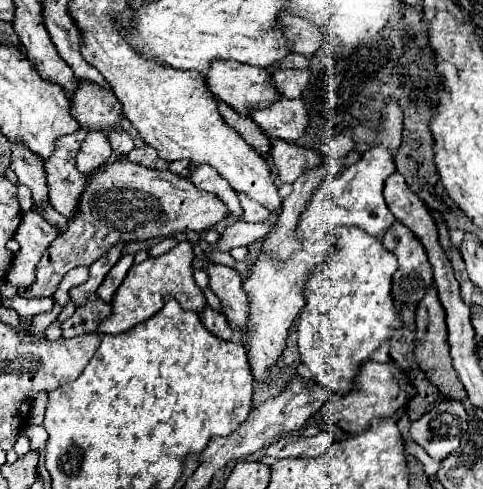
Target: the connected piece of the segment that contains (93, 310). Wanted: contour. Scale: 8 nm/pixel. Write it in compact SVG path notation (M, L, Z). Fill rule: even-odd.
M95 294L87 296L87 302L75 310L71 318L61 324L63 336L79 336L85 332L97 332L97 326L103 318L111 314L111 304L103 302Z

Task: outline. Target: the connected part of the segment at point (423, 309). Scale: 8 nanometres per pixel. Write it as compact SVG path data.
M431 288L423 300L417 306L417 316L415 316L415 324L417 324L417 338L415 338L415 356L419 362L419 368L429 376L429 380L449 398L455 400L463 400L465 398L465 388L461 386L457 372L451 364L451 356L449 356L449 342L447 342L447 326L445 326L445 308L441 306L439 298L437 298L437 290Z

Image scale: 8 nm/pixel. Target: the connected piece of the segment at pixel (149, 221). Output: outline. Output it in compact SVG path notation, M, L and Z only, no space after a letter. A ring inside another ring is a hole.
M117 156L113 162L101 166L97 172L87 176L85 194L81 194L77 214L71 218L65 234L59 234L53 244L41 256L35 268L35 282L27 288L19 288L19 296L53 298L63 276L77 266L89 266L109 246L119 242L137 242L157 236L203 232L211 230L217 222L227 216L227 206L211 192L197 190L193 182L173 172L159 172L145 168L125 156Z

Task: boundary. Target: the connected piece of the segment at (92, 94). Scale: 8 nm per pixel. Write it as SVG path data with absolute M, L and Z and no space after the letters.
M77 80L77 90L71 96L71 114L79 126L89 130L121 128L121 104L109 86L99 86L87 80Z

